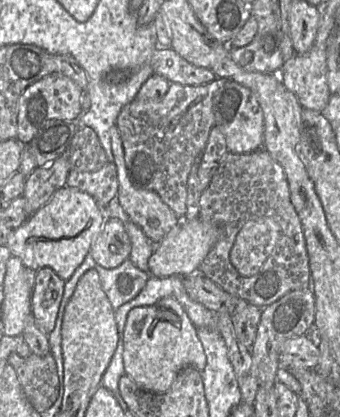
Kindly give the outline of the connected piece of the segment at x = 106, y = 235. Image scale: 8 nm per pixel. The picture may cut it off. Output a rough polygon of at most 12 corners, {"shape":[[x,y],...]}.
{"shape":[[108,218],[90,254],[105,269],[129,259],[130,238]]}

